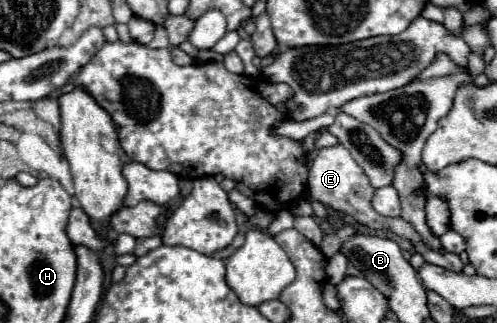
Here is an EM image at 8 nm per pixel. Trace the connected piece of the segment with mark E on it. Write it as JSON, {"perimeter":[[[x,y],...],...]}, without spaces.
{"perimeter":[[[341,143],[333,145],[333,147],[323,147],[323,149],[317,151],[317,155],[315,155],[315,159],[313,159],[313,165],[311,165],[311,169],[309,169],[309,183],[307,183],[307,185],[309,185],[311,197],[317,199],[317,201],[321,201],[323,205],[329,205],[329,207],[333,207],[333,209],[337,209],[337,211],[343,211],[343,213],[355,217],[357,223],[367,225],[369,229],[375,229],[375,231],[379,231],[379,229],[391,229],[395,235],[399,235],[399,237],[411,241],[411,245],[415,247],[415,251],[421,253],[427,263],[445,267],[445,269],[449,269],[449,271],[461,271],[463,263],[461,263],[461,259],[459,259],[455,253],[431,249],[431,247],[421,239],[421,235],[415,231],[415,227],[413,227],[411,223],[407,223],[407,221],[401,219],[401,217],[395,217],[395,219],[383,217],[383,215],[379,215],[379,213],[373,209],[371,197],[373,197],[373,191],[375,191],[375,189],[371,187],[367,175],[363,175],[363,169],[353,161],[351,153],[349,153]]]}

